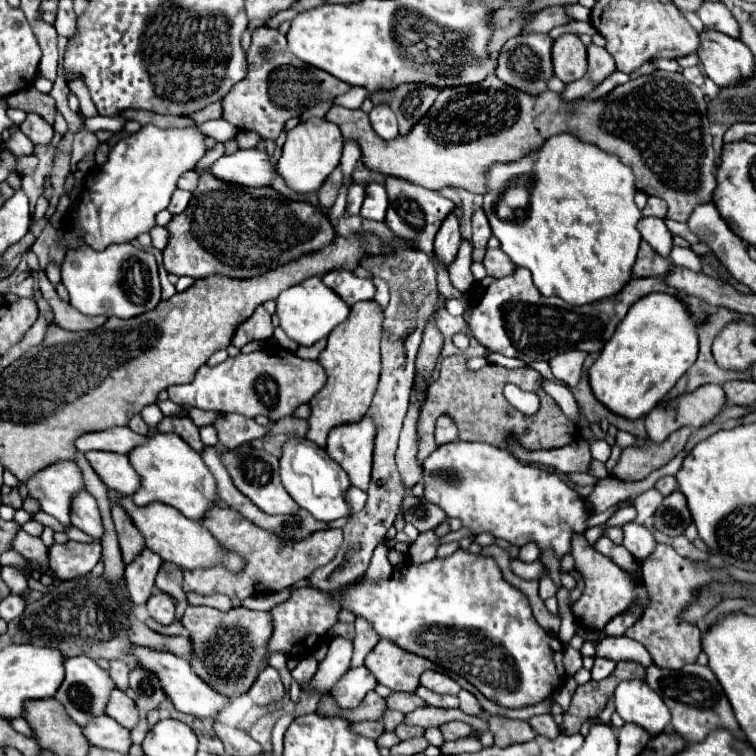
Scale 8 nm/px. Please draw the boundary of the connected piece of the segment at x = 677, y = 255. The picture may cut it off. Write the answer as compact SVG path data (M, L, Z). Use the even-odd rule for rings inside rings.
M675 246L671 250L671 262L675 266L687 266L689 270L701 270L701 264L699 264L699 256L695 252L691 252L689 248L681 248L681 246Z

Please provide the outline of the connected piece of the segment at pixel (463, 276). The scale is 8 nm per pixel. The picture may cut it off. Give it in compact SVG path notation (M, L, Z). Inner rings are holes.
M463 240L459 246L459 252L457 252L457 258L449 266L451 284L461 292L467 292L471 288L471 284L475 282L475 278L471 274L471 252L473 252L471 242Z

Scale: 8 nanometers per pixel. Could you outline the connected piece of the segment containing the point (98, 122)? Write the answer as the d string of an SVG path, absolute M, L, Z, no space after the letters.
M95 116L95 118L85 118L83 126L89 132L97 132L97 130L109 130L109 128L123 128L123 120L121 118L107 118L107 116Z

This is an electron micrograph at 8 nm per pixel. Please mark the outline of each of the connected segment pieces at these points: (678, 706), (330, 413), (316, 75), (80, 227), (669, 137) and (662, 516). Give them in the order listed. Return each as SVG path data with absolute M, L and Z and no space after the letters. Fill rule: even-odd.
M651 664L647 668L647 682L651 682L651 688L657 690L657 694L663 698L663 702L671 710L673 728L687 742L701 742L707 736L707 732L711 732L711 728L717 728L717 726L729 728L735 736L745 738L737 724L733 708L723 692L723 688L719 686L719 680L715 678L715 674L711 674L709 666L687 664L681 670L663 670L663 668ZM717 690L719 690L719 696L717 696Z
M375 300L357 302L343 326L335 328L327 338L327 348L319 362L327 372L325 388L309 402L311 418L305 438L325 446L327 434L333 426L357 422L369 410L381 370L381 338L383 338L383 308Z
M261 26L253 32L247 62L249 62L247 76L241 82L237 82L229 90L229 94L221 100L223 118L231 122L237 130L255 132L263 140L277 140L277 136L283 130L283 124L289 118L301 116L303 110L323 100L333 102L335 96L351 90L349 84L337 80L335 76L319 68L307 66L299 58L295 58L287 48L285 38L273 28Z
M145 124L141 126L139 132L119 140L115 148L109 152L109 158L103 166L97 166L85 184L85 190L81 192L79 198L79 208L77 208L77 226L75 230L67 230L63 240L65 246L75 244L75 236L83 236L83 240L95 248L95 250L105 250L113 242L131 242L139 234L149 232L155 226L155 214L165 210L171 202L171 196L177 188L177 180L183 172L195 168L195 164L205 156L207 146L205 146L207 136L199 130L199 126L187 126L187 128L167 128L167 130L155 130L155 126Z
M657 70L613 88L603 98L571 102L555 92L531 98L521 94L521 90L511 90L495 76L487 76L479 84L447 86L441 90L429 112L407 134L399 134L393 140L379 138L363 110L333 106L327 120L339 126L345 140L361 146L363 164L369 170L405 178L429 190L453 186L485 194L483 174L491 162L521 158L559 132L577 134L581 140L619 156L633 170L639 192L667 202L667 218L671 220L687 222L697 204L711 200L717 186L705 96L681 72Z
M675 490L673 494L665 496L663 504L655 512L655 528L669 536L679 536L691 524L691 514L687 506L687 498Z

